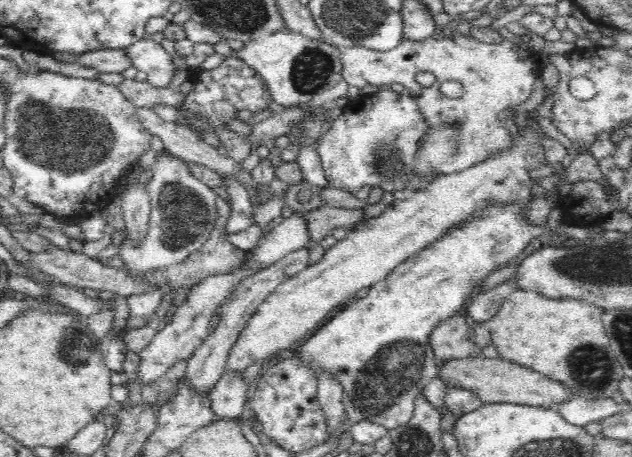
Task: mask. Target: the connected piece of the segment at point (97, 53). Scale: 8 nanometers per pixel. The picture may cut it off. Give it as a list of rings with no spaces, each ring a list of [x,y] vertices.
[[[125,49],[95,50],[80,54],[63,52],[53,53],[53,56],[61,63],[75,63],[79,67],[95,69],[97,73],[122,73],[131,67]]]

